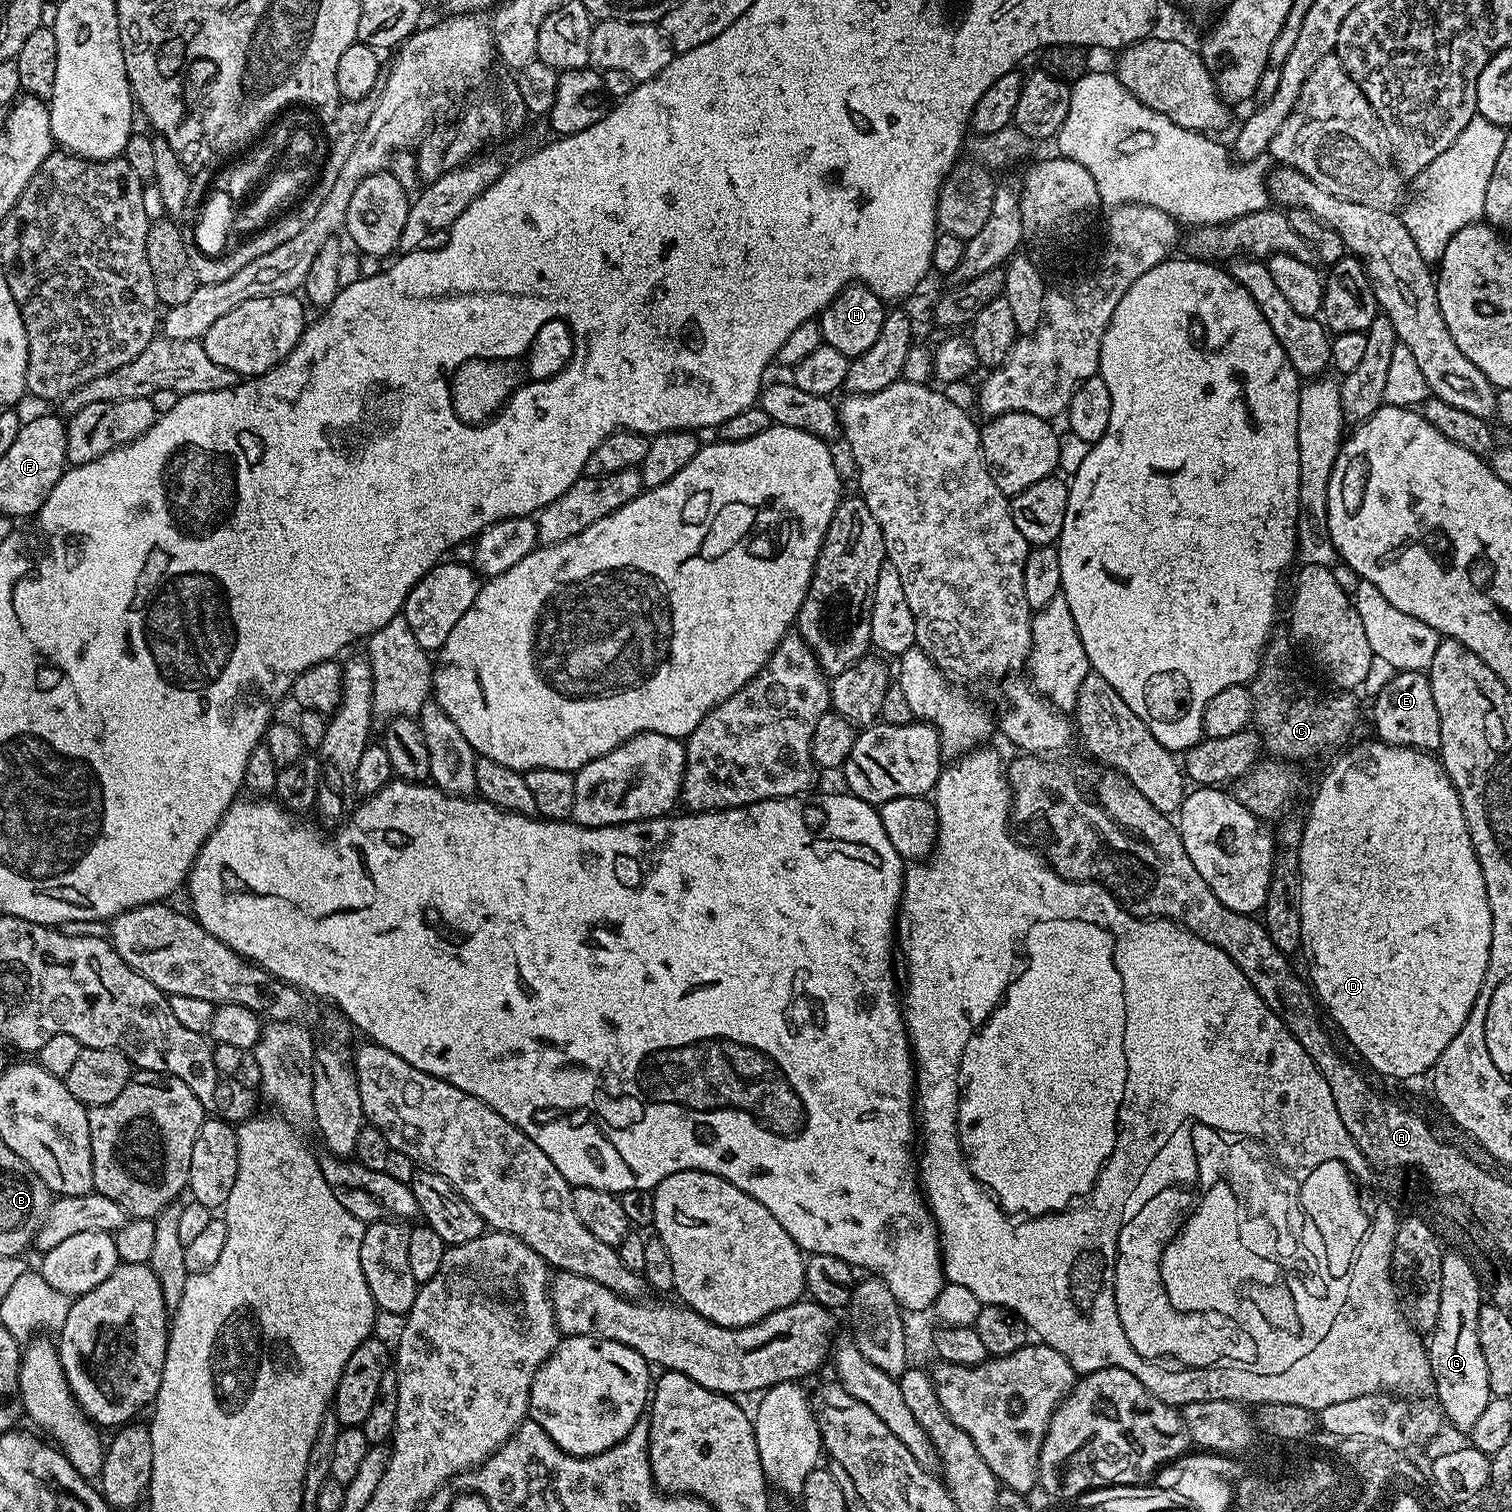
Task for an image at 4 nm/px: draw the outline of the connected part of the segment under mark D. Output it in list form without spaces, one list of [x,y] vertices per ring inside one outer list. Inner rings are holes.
[[[1371,738],[1365,744],[1356,744],[1332,764],[1332,769],[1320,780],[1308,820],[1303,821],[1304,833],[1300,847],[1300,881],[1302,882],[1302,956],[1308,959],[1307,979],[1323,1011],[1340,1027],[1340,1032],[1352,1043],[1352,1048],[1384,1076],[1408,1080],[1411,1076],[1427,1073],[1438,1062],[1442,1050],[1454,1042],[1458,1030],[1472,1013],[1486,970],[1490,962],[1492,941],[1492,911],[1486,898],[1486,878],[1472,845],[1472,835],[1466,826],[1466,814],[1460,805],[1458,790],[1446,774],[1444,765],[1433,753],[1419,752]]]

